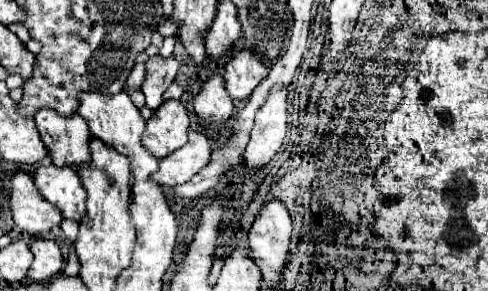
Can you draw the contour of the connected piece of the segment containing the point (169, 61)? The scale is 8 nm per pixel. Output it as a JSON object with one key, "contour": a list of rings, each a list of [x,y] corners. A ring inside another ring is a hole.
{"contour":[[[153,56],[145,64],[147,64],[147,80],[143,82],[141,88],[145,94],[145,106],[149,110],[157,110],[163,104],[163,92],[175,80],[179,64],[173,56],[169,58]]]}

